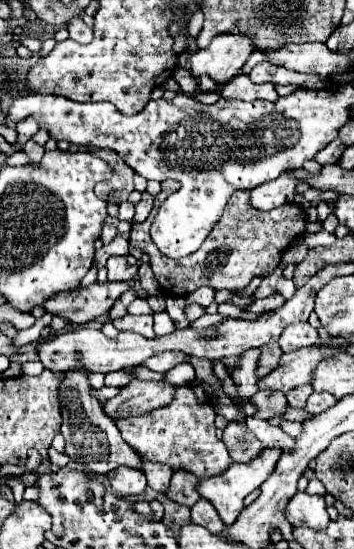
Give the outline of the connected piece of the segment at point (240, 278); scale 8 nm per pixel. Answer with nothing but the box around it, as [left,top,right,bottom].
[130,190,306,296]

